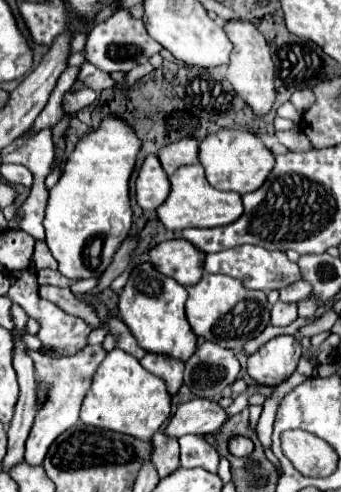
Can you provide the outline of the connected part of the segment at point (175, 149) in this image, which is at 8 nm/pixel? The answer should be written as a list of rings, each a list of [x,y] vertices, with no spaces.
[[[181,139],[181,141],[175,141],[175,143],[159,149],[155,155],[161,159],[163,171],[167,175],[171,175],[181,165],[197,163],[199,161],[197,153],[199,153],[199,143],[195,139]]]

